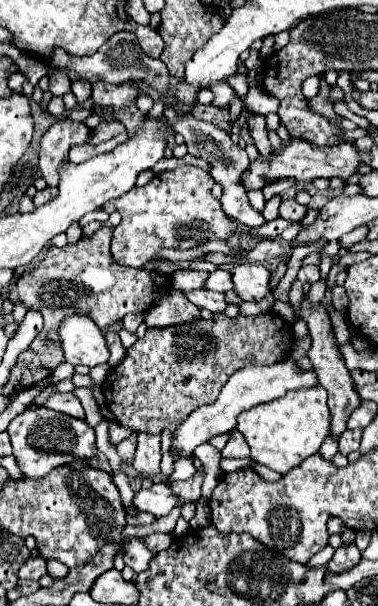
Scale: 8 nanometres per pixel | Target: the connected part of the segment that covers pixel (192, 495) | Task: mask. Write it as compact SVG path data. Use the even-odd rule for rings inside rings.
M197 469L195 475L191 479L187 479L185 483L173 483L173 489L181 495L181 503L199 501L203 479L205 479L205 469Z

